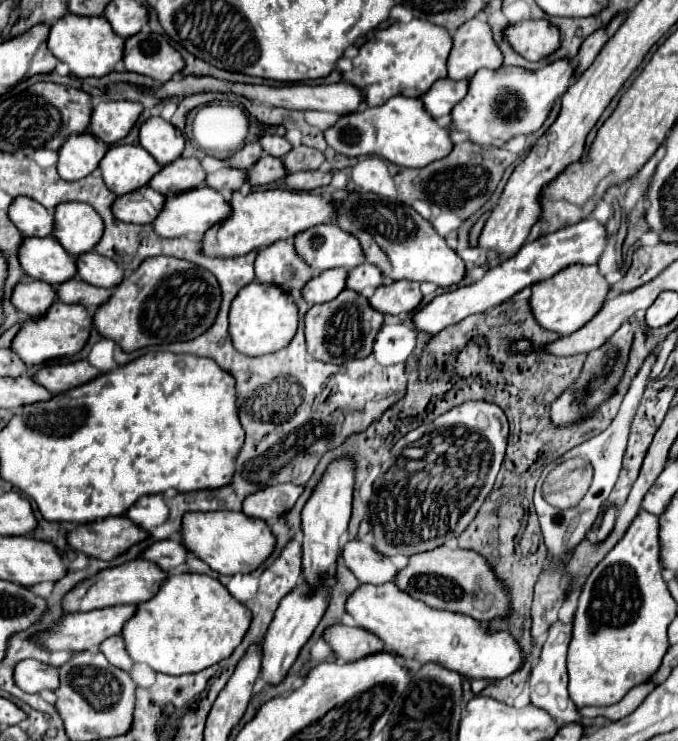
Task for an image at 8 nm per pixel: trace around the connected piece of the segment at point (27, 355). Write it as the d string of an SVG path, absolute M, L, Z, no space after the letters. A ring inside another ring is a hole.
M55 300L51 304L51 308L41 314L41 316L33 316L27 318L21 326L21 330L15 334L11 348L19 354L19 358L23 358L23 362L27 366L37 366L55 358L63 358L63 356L73 356L77 354L91 332L91 318L93 312L89 312L85 306L79 304L63 304L59 300Z

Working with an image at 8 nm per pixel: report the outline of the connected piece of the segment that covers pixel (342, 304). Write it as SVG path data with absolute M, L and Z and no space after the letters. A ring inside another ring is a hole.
M343 290L337 298L325 304L315 304L305 314L305 338L307 352L321 362L343 364L353 358L365 358L371 354L375 334L383 324L383 314L367 304L367 298L355 294L355 290Z

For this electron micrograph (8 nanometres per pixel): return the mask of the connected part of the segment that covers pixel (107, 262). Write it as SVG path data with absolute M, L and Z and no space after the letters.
M93 250L75 258L75 264L77 264L77 276L87 284L113 288L123 280L123 272L117 268L117 264L111 258L99 256Z

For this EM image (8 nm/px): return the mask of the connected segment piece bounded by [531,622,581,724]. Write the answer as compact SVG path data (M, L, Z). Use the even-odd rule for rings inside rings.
M555 622L549 630L547 642L543 644L541 656L537 664L531 670L531 704L547 710L551 718L555 716L555 722L581 722L581 716L577 714L577 706L571 702L567 694L567 646L571 642L571 628L573 622Z

